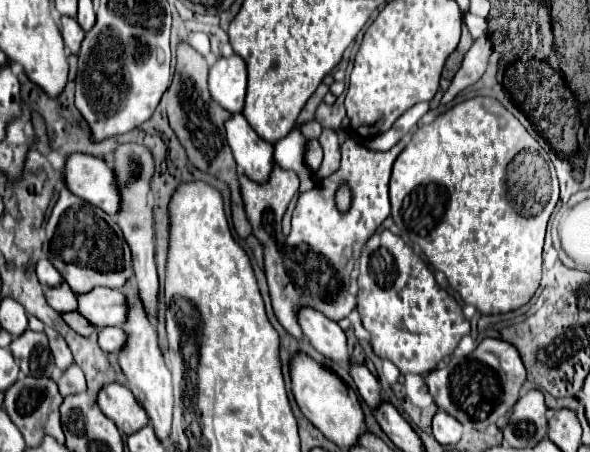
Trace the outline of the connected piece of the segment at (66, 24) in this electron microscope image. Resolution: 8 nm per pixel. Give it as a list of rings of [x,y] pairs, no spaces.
[[[61,17],[61,37],[65,45],[71,49],[71,53],[75,55],[79,51],[81,39],[85,37],[85,31],[79,27],[79,23],[73,17]]]

